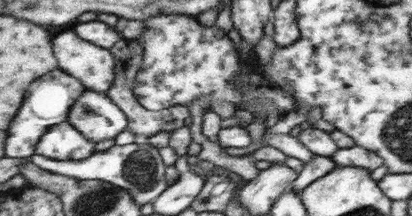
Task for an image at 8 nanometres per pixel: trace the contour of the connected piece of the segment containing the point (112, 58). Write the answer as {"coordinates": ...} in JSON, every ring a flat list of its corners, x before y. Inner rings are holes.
{"coordinates":[[72,28,57,37,58,64,83,82,87,90,106,94,116,81,116,56,109,48,77,36]]}

